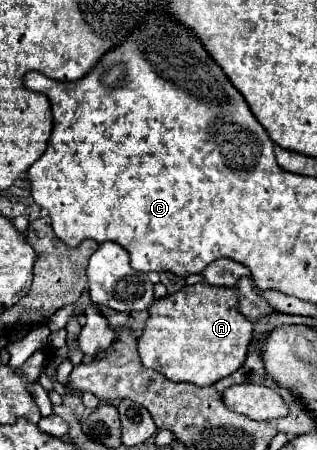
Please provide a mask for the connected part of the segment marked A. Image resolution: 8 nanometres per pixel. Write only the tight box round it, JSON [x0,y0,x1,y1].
[138,284,252,386]

